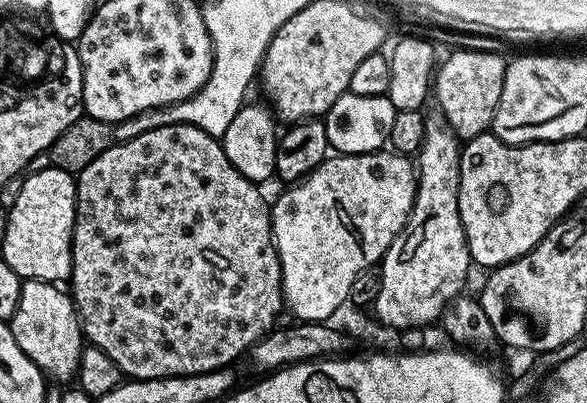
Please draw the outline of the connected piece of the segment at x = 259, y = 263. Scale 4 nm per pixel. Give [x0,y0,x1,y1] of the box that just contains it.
[70,122,285,380]

